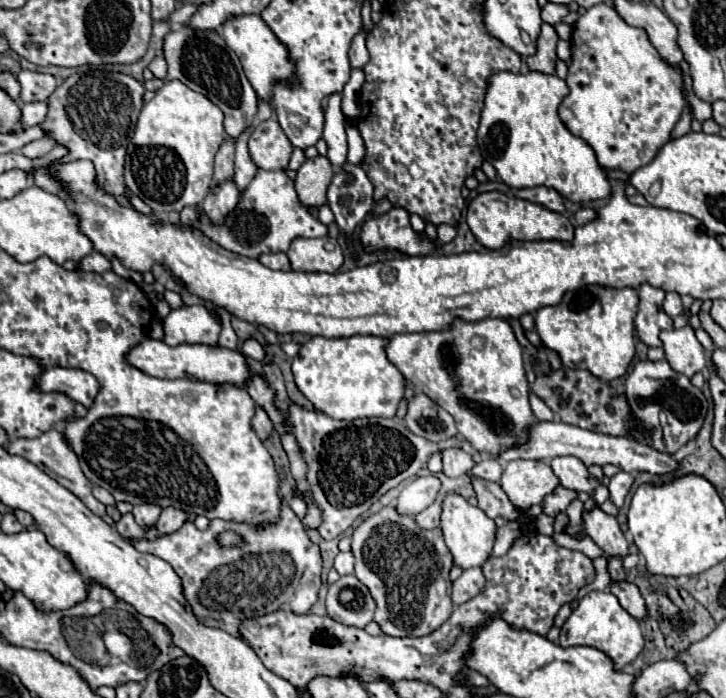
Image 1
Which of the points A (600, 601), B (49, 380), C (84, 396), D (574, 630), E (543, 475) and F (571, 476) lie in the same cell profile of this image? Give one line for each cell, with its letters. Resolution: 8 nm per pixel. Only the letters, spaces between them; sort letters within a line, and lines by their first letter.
A D
B C
E
F

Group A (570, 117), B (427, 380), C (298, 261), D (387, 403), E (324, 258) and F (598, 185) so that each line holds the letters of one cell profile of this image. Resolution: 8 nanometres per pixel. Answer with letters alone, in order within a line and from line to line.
A
B
C E
D
F

